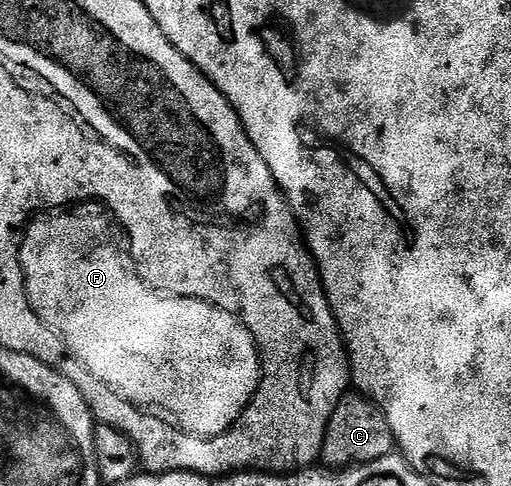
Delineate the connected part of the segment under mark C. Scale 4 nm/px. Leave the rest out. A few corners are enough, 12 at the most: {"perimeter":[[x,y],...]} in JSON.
{"perimeter":[[345,395],[328,424],[322,460],[355,468],[397,447],[383,408]]}

